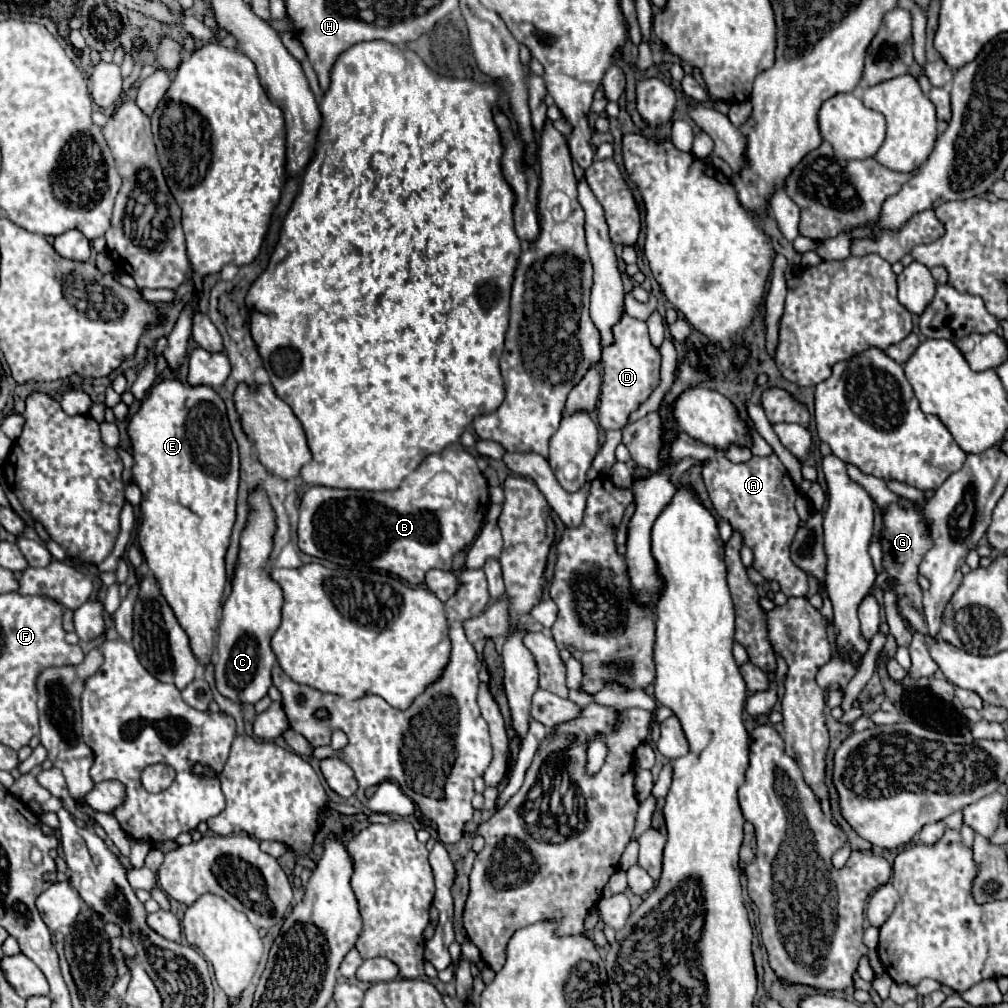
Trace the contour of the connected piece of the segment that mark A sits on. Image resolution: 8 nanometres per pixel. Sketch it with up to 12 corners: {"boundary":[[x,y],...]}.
{"boundary":[[678,433],[672,463],[706,461],[716,515],[786,597],[808,593],[790,559],[796,485],[776,455],[730,463]]}

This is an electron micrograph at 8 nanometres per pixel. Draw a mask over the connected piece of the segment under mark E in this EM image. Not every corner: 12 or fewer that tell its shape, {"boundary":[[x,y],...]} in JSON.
{"boundary":[[210,385],[128,419],[140,549],[208,663],[238,445]]}

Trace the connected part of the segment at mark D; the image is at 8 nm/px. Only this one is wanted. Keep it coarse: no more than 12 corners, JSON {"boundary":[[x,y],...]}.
{"boundary":[[622,311],[602,351],[598,421],[622,429],[660,385],[646,321]]}

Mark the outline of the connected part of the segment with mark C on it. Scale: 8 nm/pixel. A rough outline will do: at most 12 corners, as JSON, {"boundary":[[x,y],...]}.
{"boundary":[[250,495],[216,643],[216,689],[272,685],[282,589],[268,575],[274,513]]}

